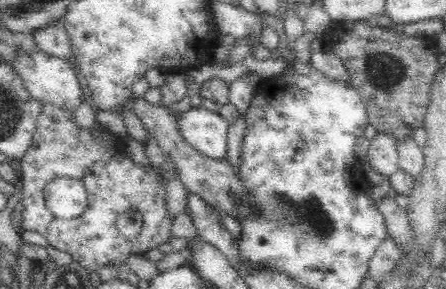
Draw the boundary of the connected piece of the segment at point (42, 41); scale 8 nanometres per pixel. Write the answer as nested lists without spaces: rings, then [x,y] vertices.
[[[51,24],[48,28],[37,29],[33,37],[37,43],[37,50],[59,57],[71,67],[73,64],[77,65],[77,61],[74,61],[72,57],[72,49],[65,27],[59,28],[59,25]]]

